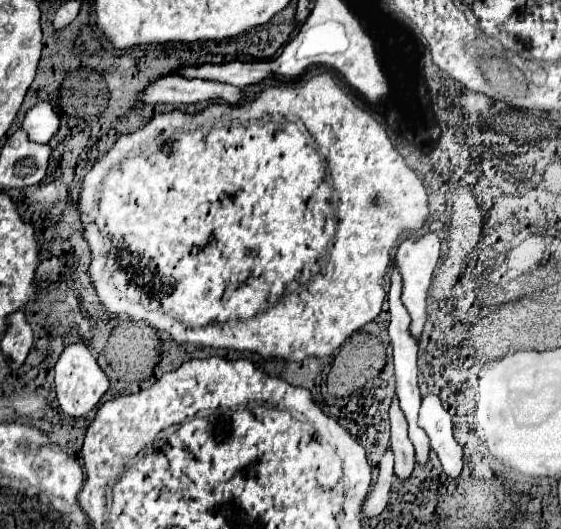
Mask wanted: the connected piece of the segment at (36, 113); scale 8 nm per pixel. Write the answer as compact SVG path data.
M39 102L35 104L23 118L21 130L27 132L29 140L39 142L39 144L47 144L51 140L51 136L57 132L59 128L59 116L55 114L53 106L49 102Z

